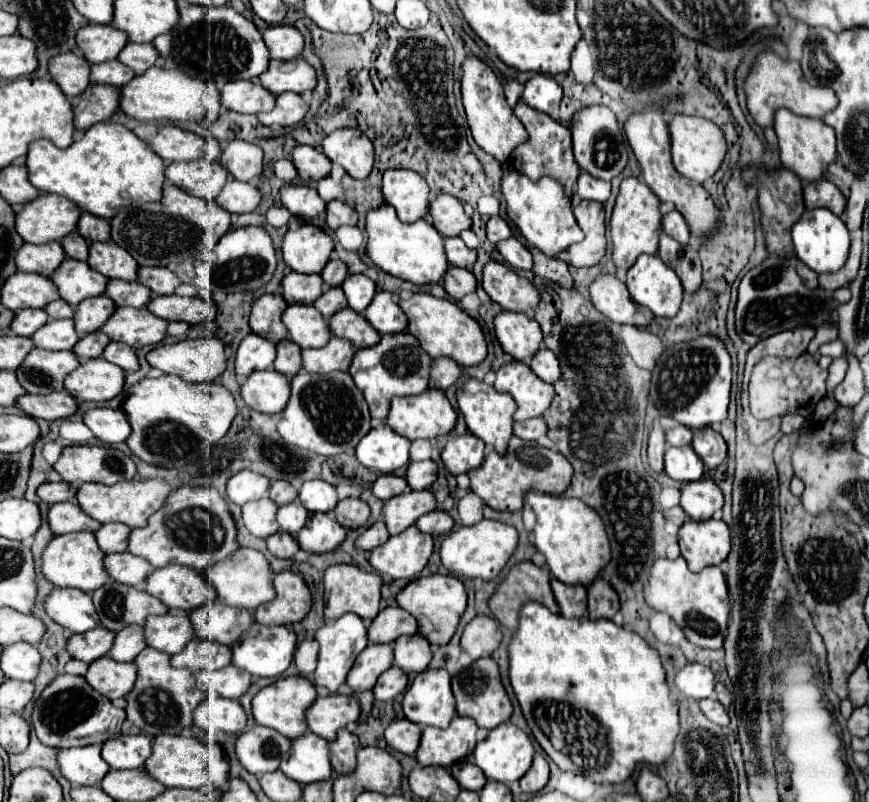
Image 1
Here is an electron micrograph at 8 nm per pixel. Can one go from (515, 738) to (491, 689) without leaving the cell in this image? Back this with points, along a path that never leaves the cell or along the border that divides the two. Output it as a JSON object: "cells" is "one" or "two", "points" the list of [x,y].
{"cells":"two","points":[[488,731],[491,731],[492,729],[494,729],[494,727],[498,727],[498,725],[501,725],[502,723],[508,722],[510,720]]}

